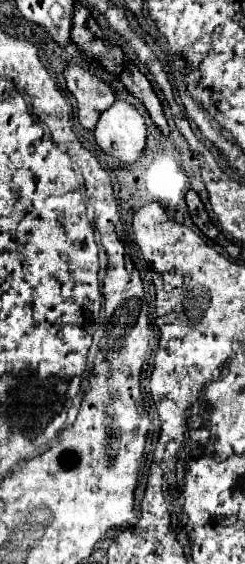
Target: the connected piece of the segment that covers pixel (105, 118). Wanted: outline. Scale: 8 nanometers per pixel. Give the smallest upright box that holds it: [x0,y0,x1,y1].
[95,99,147,163]

